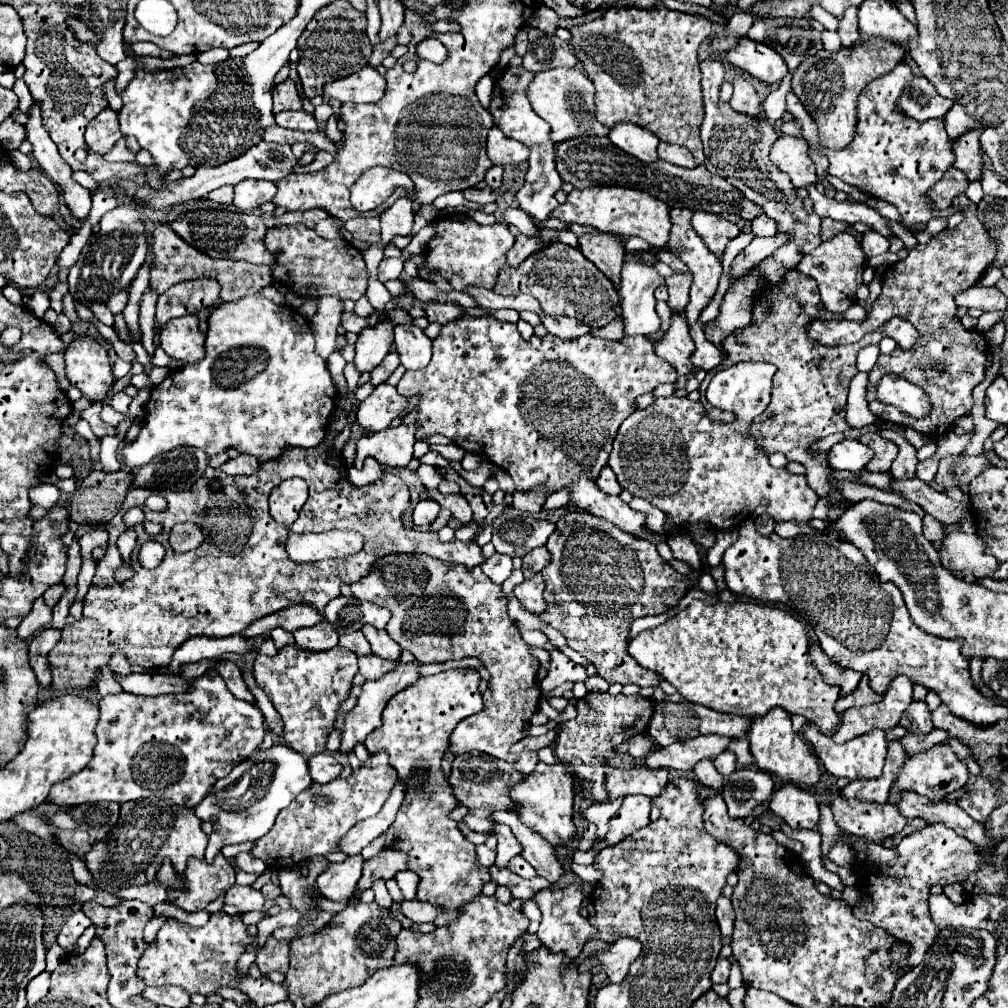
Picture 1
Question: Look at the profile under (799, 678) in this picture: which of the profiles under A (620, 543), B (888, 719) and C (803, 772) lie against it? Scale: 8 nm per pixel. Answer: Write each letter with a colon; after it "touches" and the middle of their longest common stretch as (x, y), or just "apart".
A: touches (638, 662)
B: touches (837, 724)
C: touches (771, 709)

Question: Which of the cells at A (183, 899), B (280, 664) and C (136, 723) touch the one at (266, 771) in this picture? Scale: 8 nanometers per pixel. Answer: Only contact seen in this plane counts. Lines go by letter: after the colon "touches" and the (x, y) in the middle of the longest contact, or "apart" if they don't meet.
A: touches (213, 859)
B: touches (297, 751)
C: touches (229, 773)

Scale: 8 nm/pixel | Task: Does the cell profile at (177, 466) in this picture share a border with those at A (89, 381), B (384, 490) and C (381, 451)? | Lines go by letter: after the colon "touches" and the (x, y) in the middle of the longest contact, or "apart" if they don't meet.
A: apart
B: touches (192, 484)
C: apart

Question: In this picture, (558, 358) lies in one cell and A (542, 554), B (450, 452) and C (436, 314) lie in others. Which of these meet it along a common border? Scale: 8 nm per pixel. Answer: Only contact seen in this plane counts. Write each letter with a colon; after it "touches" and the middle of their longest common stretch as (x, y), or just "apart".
A: apart
B: touches (459, 447)
C: touches (453, 319)

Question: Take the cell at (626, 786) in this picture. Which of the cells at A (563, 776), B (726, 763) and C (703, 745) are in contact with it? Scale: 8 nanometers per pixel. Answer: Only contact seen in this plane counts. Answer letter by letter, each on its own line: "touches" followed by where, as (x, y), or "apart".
A: apart
B: apart
C: touches (656, 767)

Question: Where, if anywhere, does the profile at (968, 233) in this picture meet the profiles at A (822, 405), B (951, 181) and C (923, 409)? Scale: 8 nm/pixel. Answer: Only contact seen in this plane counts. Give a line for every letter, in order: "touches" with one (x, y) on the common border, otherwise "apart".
A: touches (865, 335)
B: touches (956, 196)
C: touches (898, 408)

